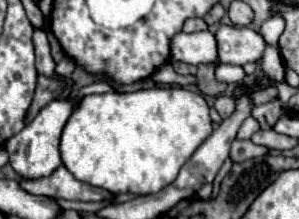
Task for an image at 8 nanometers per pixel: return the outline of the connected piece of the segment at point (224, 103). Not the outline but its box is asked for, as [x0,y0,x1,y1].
[215,96,235,118]

